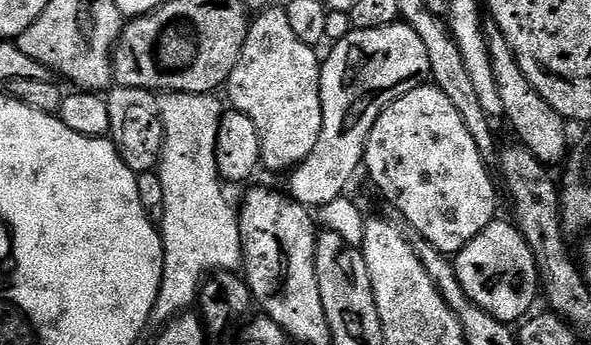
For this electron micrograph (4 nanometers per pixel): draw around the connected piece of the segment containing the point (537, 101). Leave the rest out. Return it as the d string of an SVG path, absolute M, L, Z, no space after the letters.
M489 21L483 27L487 53L491 55L491 70L495 72L495 85L499 89L499 97L503 101L503 119L513 126L516 142L522 143L539 162L554 165L566 158L571 151L567 120L559 114L550 103L527 81L527 73L523 73L520 61L515 57L513 46L499 29L499 25Z

